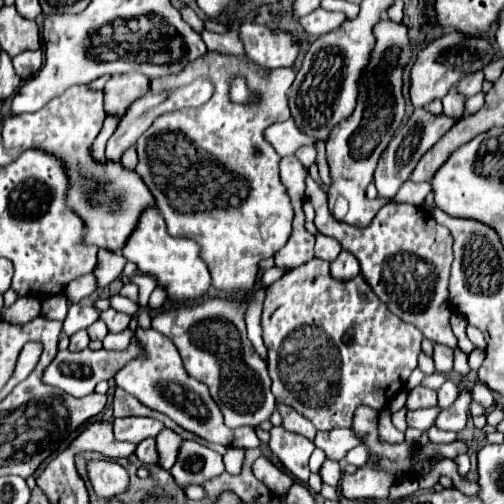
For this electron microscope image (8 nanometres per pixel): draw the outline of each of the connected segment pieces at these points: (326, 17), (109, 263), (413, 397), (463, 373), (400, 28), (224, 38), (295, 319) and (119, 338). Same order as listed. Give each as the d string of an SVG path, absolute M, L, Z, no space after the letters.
M315 9L313 13L305 15L299 19L303 31L307 35L313 35L313 37L319 37L319 35L325 35L329 33L331 29L337 29L343 21L345 21L345 13L335 13L335 11L325 11L325 9Z
M99 249L99 261L97 261L97 267L93 269L93 275L97 279L97 287L107 287L111 281L115 281L121 275L125 263L127 261L121 253Z
M415 387L407 395L407 409L427 409L427 407L437 407L437 391L425 389L425 387Z
M455 349L455 367L453 367L453 371L457 371L459 377L467 377L469 371L471 371L471 367L467 363L467 355L461 349Z
M383 17L377 27L373 29L377 37L377 45L373 49L369 67L365 69L359 99L353 115L345 121L341 121L327 139L327 163L331 173L331 185L327 187L329 197L329 209L333 209L335 201L339 197L345 197L349 203L349 211L345 215L347 225L357 225L359 229L369 225L371 217L377 213L377 209L383 205L379 199L367 199L365 189L373 181L375 163L379 161L381 153L393 139L393 135L401 129L403 117L405 117L405 99L401 95L401 75L405 63L413 61L411 49L407 37L407 27L403 23L393 23L387 17Z
M203 29L199 35L205 41L207 49L211 49L211 51L229 53L229 55L243 55L243 45L241 45L235 31L231 31L231 33L229 31L227 33L213 33L213 31Z
M313 259L305 265L299 265L297 269L287 271L279 281L275 281L273 285L265 287L265 309L261 315L261 327L263 327L263 341L267 347L267 363L269 363L269 377L273 381L271 391L275 395L275 399L279 403L285 403L293 409L297 409L303 417L307 417L319 431L331 431L335 427L351 427L353 423L353 413L357 407L361 405L369 405L371 409L383 409L391 403L391 399L405 389L405 383L411 375L411 371L417 367L417 359L421 353L421 339L423 335L419 333L417 327L401 321L397 315L393 315L381 301L379 297L375 297L373 289L365 283L365 279L361 275L357 275L355 279L349 281L337 281L329 275L329 263L321 261L321 259Z
M125 329L121 333L108 333L106 337L102 340L103 348L107 350L123 350L129 343L131 339L131 331Z

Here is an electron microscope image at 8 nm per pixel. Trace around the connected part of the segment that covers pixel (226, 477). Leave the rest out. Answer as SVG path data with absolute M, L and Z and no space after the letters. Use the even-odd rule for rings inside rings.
M245 449L243 469L241 469L239 475L223 473L221 477L215 477L213 481L205 481L205 485L203 485L203 489L207 493L205 499L213 501L213 499L219 497L221 491L233 491L241 499L253 499L253 501L259 501L259 503L267 503L271 499L269 489L261 481L257 481L251 473L251 465L259 455L261 455L259 449Z

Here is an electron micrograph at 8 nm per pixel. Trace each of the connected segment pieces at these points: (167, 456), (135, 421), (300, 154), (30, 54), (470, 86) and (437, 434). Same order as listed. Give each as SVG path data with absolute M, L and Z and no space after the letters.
M163 429L155 441L157 441L159 465L169 471L173 467L175 459L177 459L177 451L179 451L179 445L181 445L183 439L177 433L173 433L169 429Z
M125 417L125 419L115 419L115 437L119 441L129 441L129 443L139 443L145 437L157 437L157 433L165 427L157 419L149 417Z
M303 146L296 151L295 156L308 170L316 162L317 151L310 146Z
M41 49L37 51L25 51L25 53L19 53L17 57L13 57L13 67L15 67L15 73L25 81L29 77L33 77L39 67L43 63L43 53Z
M478 71L469 75L466 75L457 85L457 90L466 100L475 94L482 91L482 84L484 81L484 74L482 71Z
M433 425L427 432L428 438L434 443L451 443L457 439L454 432L441 431Z

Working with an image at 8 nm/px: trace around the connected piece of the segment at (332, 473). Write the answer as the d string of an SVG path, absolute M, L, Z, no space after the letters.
M327 459L327 461L323 463L319 475L321 475L321 479L323 479L325 485L337 487L339 481L341 481L341 463L337 463L337 461L329 461L329 459Z

